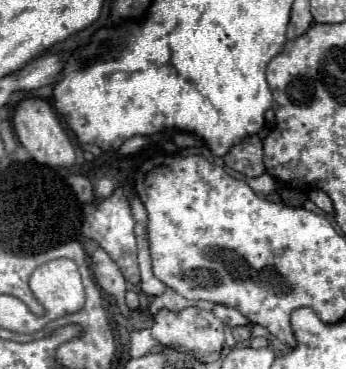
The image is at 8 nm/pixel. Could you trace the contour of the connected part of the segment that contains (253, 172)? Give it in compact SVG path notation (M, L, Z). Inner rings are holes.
M248 135L228 151L224 161L226 165L234 165L234 171L238 173L244 173L248 177L260 177L264 173L262 155L262 139L258 135Z

